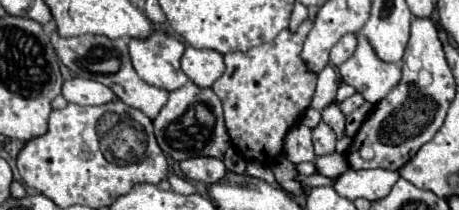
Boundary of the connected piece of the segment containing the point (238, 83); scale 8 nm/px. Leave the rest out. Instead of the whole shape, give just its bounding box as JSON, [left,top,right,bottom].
[211,18,317,166]

